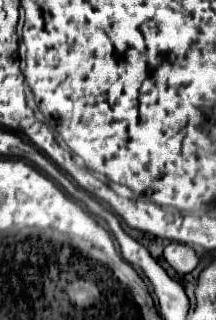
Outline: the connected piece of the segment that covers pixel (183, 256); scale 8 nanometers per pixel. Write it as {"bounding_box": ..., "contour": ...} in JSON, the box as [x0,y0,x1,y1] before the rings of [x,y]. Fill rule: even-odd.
{"bounding_box":[163,242,197,274],"contour":[[[171,242],[165,252],[163,252],[165,260],[169,262],[169,266],[177,272],[177,274],[187,274],[197,266],[197,254],[193,248],[179,244],[179,242]]]}

